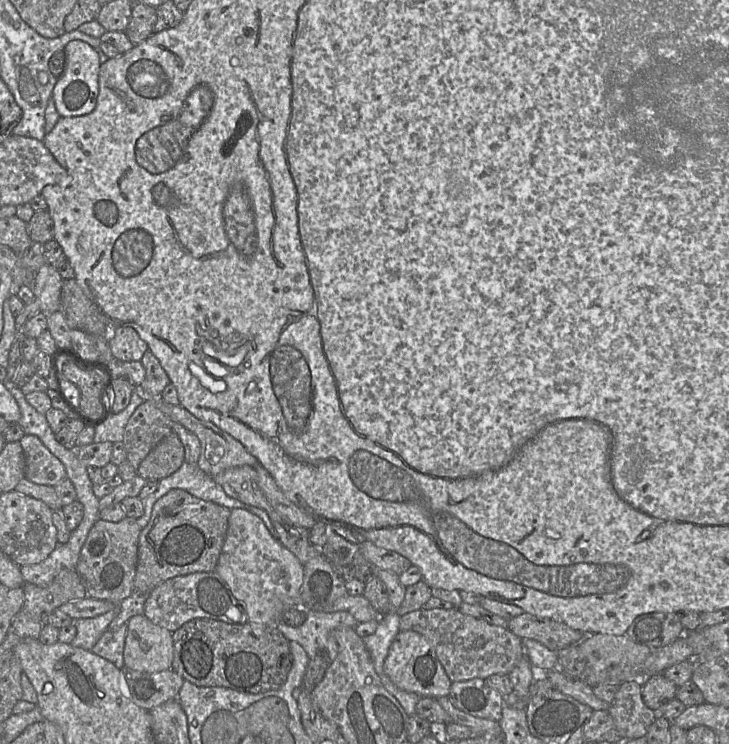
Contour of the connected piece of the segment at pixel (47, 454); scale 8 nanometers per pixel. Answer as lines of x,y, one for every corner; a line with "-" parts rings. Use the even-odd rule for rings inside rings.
25,434
19,441
25,455
25,477
40,485
55,486
68,478
63,463
35,435

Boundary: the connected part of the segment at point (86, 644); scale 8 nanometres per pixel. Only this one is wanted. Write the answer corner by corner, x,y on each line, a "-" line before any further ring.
117,607
96,617
74,620
77,632
71,645
85,650
92,650
93,646
108,629
116,614

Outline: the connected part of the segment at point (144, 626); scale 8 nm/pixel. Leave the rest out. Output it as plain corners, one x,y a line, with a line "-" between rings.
135,615
127,622
124,667
141,672
172,669
174,647
172,632
152,623
145,615

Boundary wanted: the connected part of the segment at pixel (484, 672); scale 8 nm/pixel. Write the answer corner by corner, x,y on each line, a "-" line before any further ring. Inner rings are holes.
418,609
400,616
401,631
412,630
425,636
452,682
486,679
493,674
508,675
526,656
522,639
508,628
489,624
458,609

